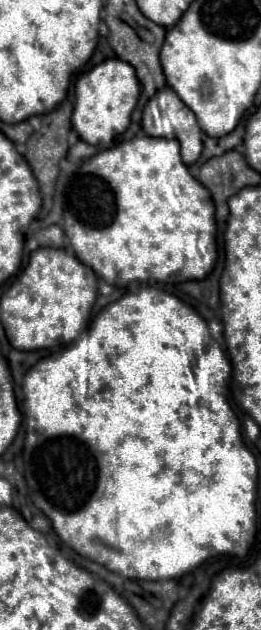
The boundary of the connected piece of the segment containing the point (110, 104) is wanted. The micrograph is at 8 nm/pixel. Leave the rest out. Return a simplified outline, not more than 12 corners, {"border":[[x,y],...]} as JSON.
{"border":[[104,60],[76,76],[72,126],[106,146],[126,132],[140,82]]}

